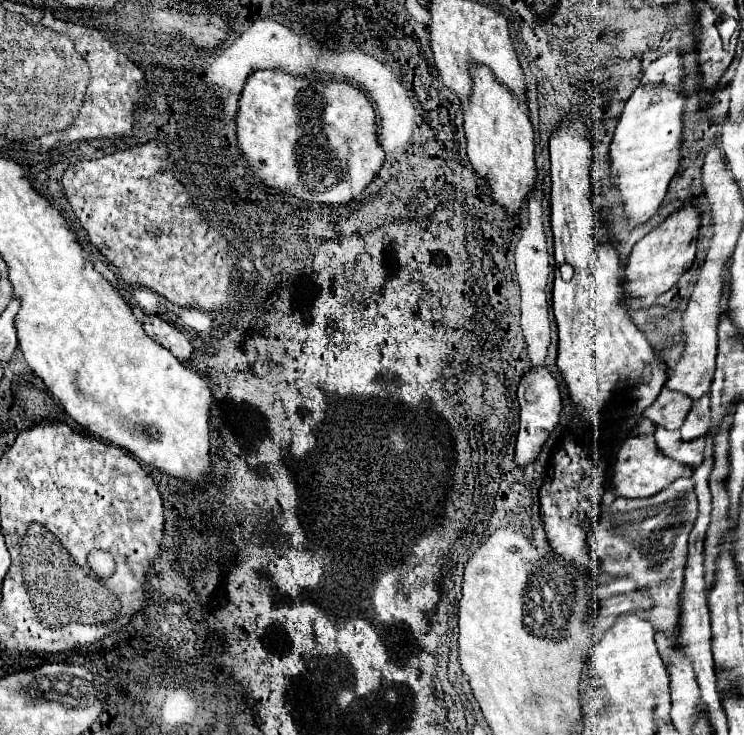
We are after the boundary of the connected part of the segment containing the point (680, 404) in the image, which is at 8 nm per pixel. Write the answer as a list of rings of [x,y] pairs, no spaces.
[[[663,387],[659,397],[655,399],[655,403],[649,405],[643,411],[643,415],[647,419],[655,421],[655,425],[661,425],[661,427],[665,427],[669,431],[677,431],[683,425],[691,405],[693,405],[693,401],[687,395],[675,393],[671,389]]]

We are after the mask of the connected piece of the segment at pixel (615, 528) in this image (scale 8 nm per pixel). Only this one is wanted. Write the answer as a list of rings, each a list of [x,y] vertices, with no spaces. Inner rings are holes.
[[[681,477],[671,487],[649,499],[615,497],[601,507],[599,519],[589,527],[589,531],[595,533],[587,531],[589,547],[593,551],[591,557],[599,561],[599,567],[605,573],[613,577],[631,577],[635,583],[639,583],[639,591],[651,597],[653,607],[647,611],[635,611],[635,615],[649,621],[657,631],[663,631],[669,641],[675,641],[677,637],[679,597],[687,559],[687,535],[691,531],[691,523],[695,523],[697,517],[693,485],[695,481],[689,477]],[[649,507],[651,517],[645,515],[645,509]]]

